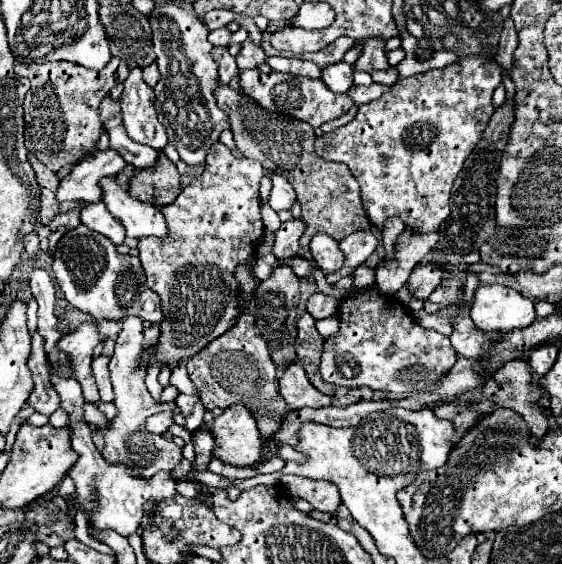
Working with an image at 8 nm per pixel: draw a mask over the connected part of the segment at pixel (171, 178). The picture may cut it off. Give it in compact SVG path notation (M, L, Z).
M160 154L160 160L154 168L136 172L136 176L130 180L128 192L132 198L140 198L162 208L164 204L172 204L180 190L182 186L176 164L172 164L164 154Z

